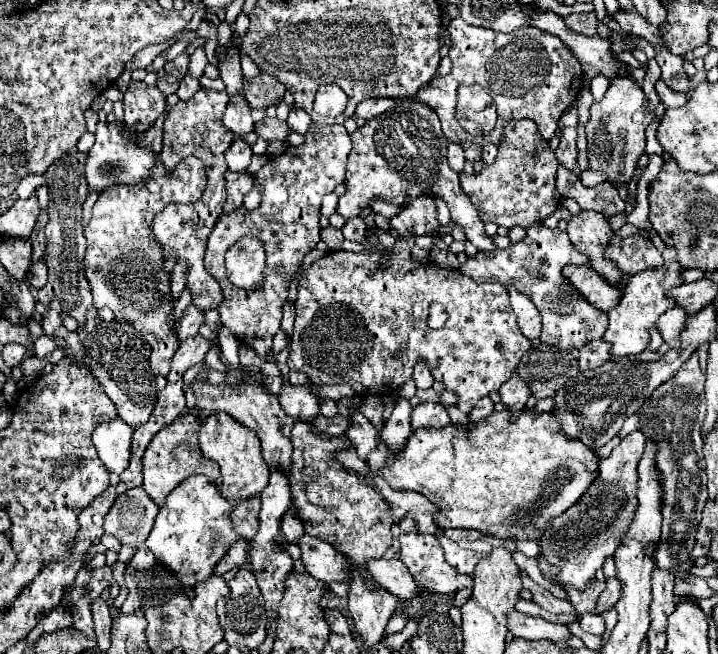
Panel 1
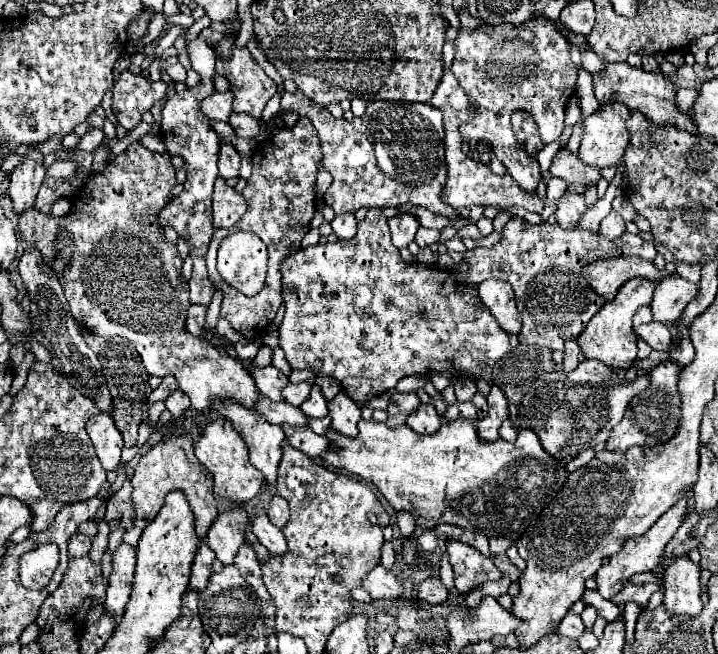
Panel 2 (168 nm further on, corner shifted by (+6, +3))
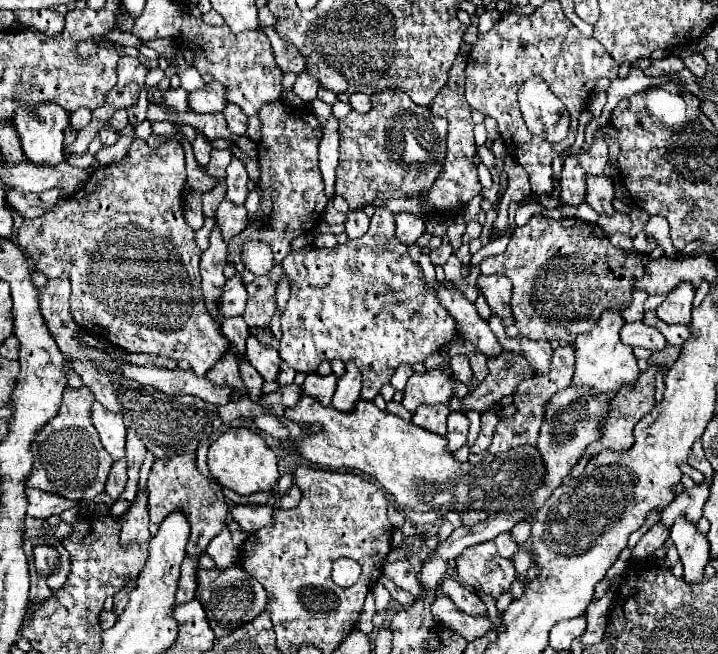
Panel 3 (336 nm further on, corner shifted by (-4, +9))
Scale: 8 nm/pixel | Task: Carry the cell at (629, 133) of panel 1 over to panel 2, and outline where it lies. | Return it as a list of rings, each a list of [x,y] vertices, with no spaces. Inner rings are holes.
[[[620,103],[600,105],[598,111],[584,119],[584,139],[580,143],[578,157],[586,165],[598,169],[620,165],[630,143],[626,119],[630,119],[630,109]]]

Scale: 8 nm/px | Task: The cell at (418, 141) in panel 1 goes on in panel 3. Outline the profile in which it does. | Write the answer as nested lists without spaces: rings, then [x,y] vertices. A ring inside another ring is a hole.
[[[384,89],[370,97],[372,109],[368,113],[352,111],[340,119],[340,165],[336,175],[336,195],[342,195],[350,205],[350,211],[362,209],[374,199],[388,197],[414,197],[428,191],[440,173],[446,155],[446,129],[448,121],[432,115],[428,107],[420,107],[402,91]]]

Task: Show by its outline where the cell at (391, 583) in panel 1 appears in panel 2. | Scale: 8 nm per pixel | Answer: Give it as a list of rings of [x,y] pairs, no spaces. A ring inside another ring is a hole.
[[[430,577],[418,585],[418,601],[436,605],[436,603],[442,603],[446,599],[448,599],[448,591],[438,577]]]

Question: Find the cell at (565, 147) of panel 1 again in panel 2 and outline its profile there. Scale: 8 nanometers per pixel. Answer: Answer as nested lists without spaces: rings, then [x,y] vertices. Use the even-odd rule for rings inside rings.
[[[566,147],[558,149],[558,153],[554,155],[554,161],[550,165],[550,173],[556,175],[556,177],[562,177],[566,179],[568,183],[580,183],[580,185],[586,185],[586,183],[598,183],[600,179],[600,171],[582,163],[576,153],[568,151]]]

